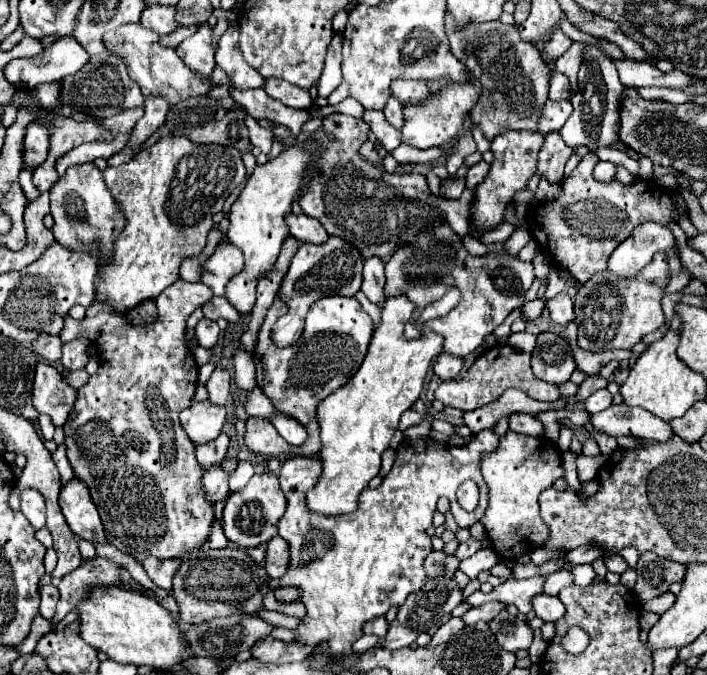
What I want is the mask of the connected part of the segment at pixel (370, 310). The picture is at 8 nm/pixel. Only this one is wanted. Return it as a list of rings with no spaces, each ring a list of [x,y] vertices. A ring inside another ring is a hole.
[[[359,290],[354,297],[359,301],[365,312],[371,316],[374,323],[374,330],[376,330],[381,320],[381,308],[378,305],[371,303],[361,290]]]

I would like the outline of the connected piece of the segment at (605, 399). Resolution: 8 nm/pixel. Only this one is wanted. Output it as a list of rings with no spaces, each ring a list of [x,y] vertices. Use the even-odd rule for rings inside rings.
[[[597,390],[583,404],[585,404],[585,410],[589,414],[597,414],[597,412],[601,412],[601,410],[611,406],[611,394],[607,390]]]

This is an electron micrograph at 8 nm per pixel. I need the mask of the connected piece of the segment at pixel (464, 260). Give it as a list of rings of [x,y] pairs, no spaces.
[[[445,224],[425,230],[413,244],[399,248],[385,266],[387,294],[407,294],[419,310],[439,300],[451,286],[461,290],[461,302],[443,318],[429,320],[433,332],[445,338],[445,352],[453,356],[467,356],[479,348],[489,334],[525,302],[525,292],[533,284],[533,264],[517,256],[487,252],[485,256],[471,256],[457,240],[457,234]]]

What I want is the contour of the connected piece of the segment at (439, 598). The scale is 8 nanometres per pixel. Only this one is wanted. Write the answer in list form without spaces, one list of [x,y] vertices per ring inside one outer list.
[[[433,550],[427,558],[425,558],[425,572],[427,572],[427,580],[425,586],[421,588],[421,592],[413,592],[407,596],[405,604],[399,606],[397,610],[397,618],[393,620],[383,646],[387,646],[389,650],[397,650],[397,648],[405,648],[411,646],[415,642],[415,638],[423,632],[429,632],[437,626],[437,622],[451,614],[451,610],[463,602],[463,590],[457,586],[457,582],[453,580],[455,572],[459,570],[459,558],[455,554],[447,554],[445,550]]]

